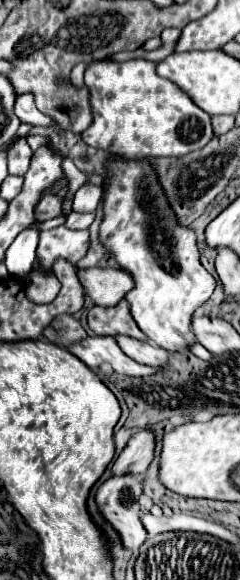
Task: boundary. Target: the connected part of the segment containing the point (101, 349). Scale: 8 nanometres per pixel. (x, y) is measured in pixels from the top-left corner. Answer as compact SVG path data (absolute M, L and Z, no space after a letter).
M87 336L85 340L73 344L69 352L75 354L81 362L85 362L89 368L109 362L113 370L123 376L149 376L157 372L157 368L143 366L133 358L127 358L127 354L119 350L119 344L115 342L113 336Z

